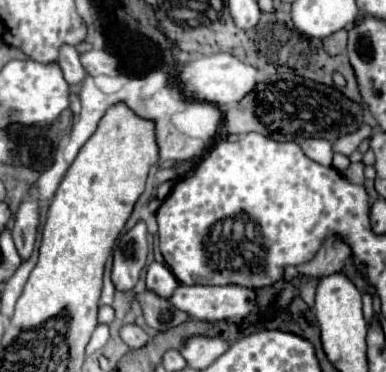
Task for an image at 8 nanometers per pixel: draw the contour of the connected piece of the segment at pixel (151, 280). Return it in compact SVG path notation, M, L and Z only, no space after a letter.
M159 262L149 264L147 270L147 290L161 296L161 298L169 298L169 294L173 294L173 290L177 290L179 280L173 276L173 272Z

